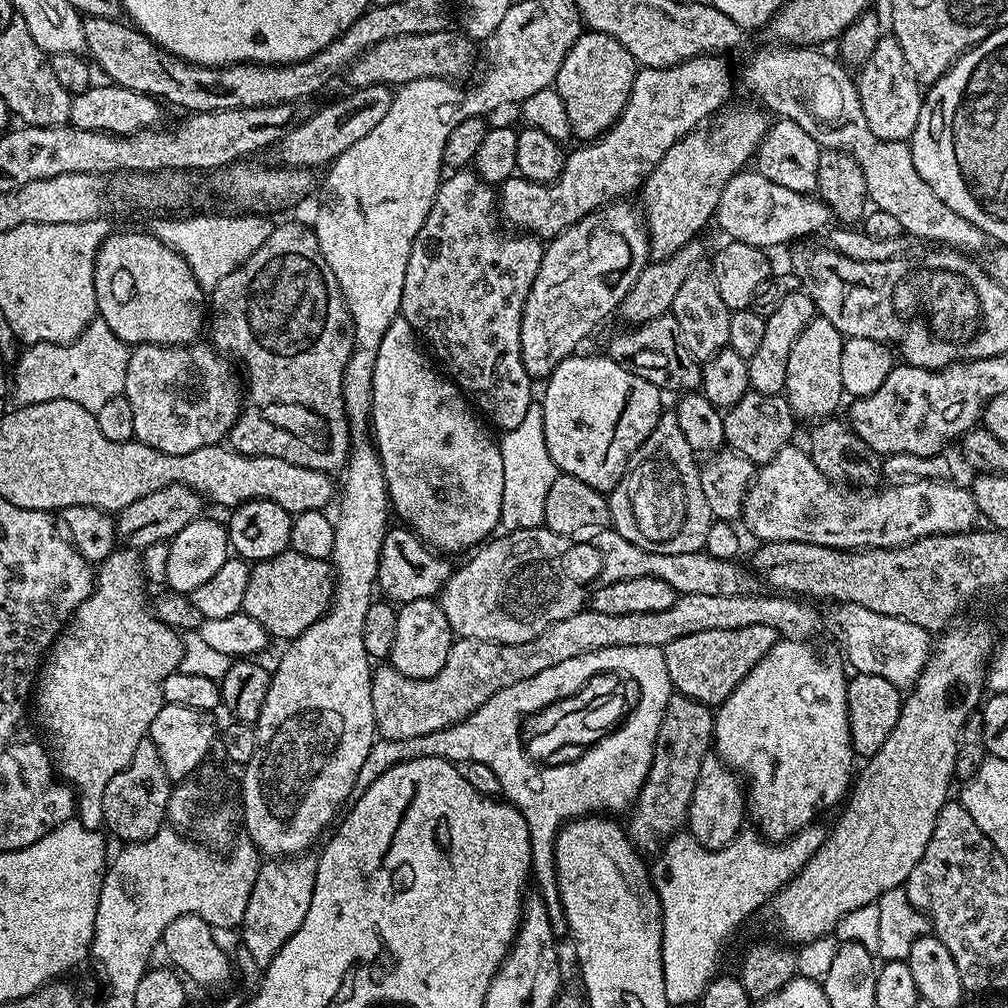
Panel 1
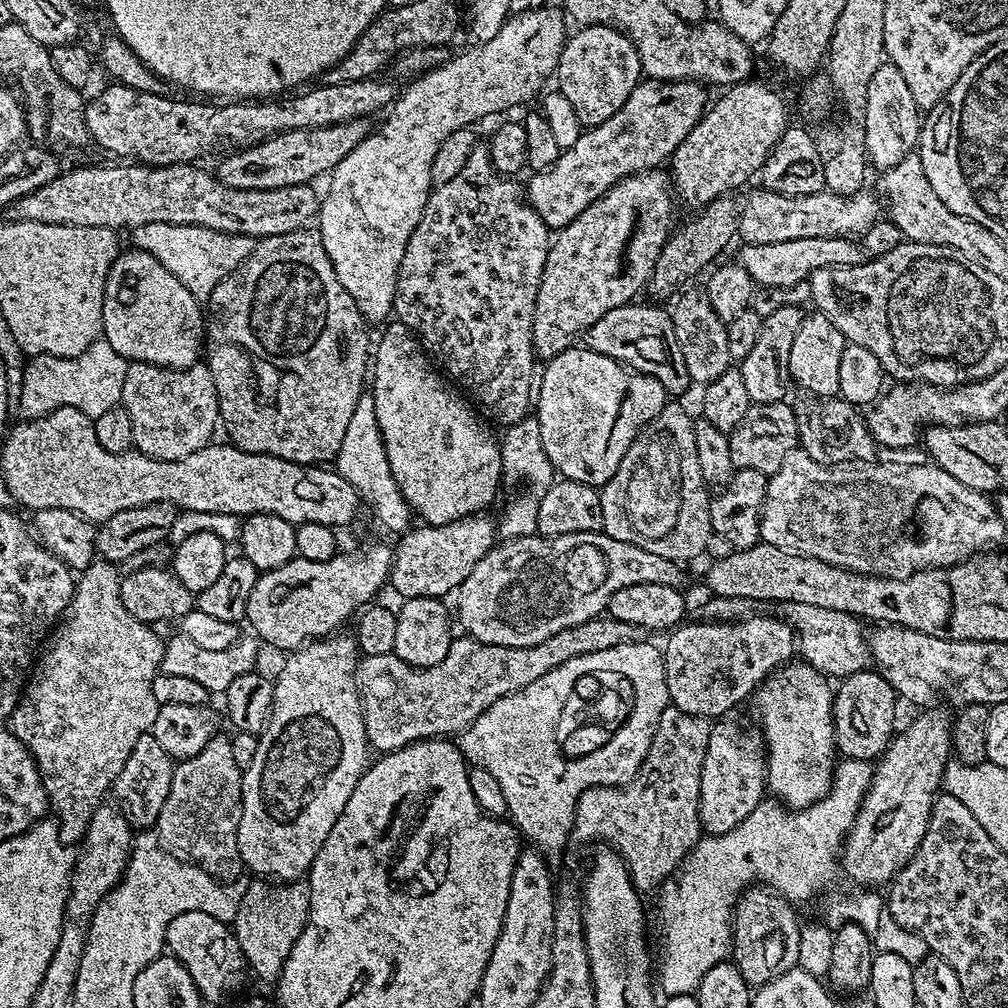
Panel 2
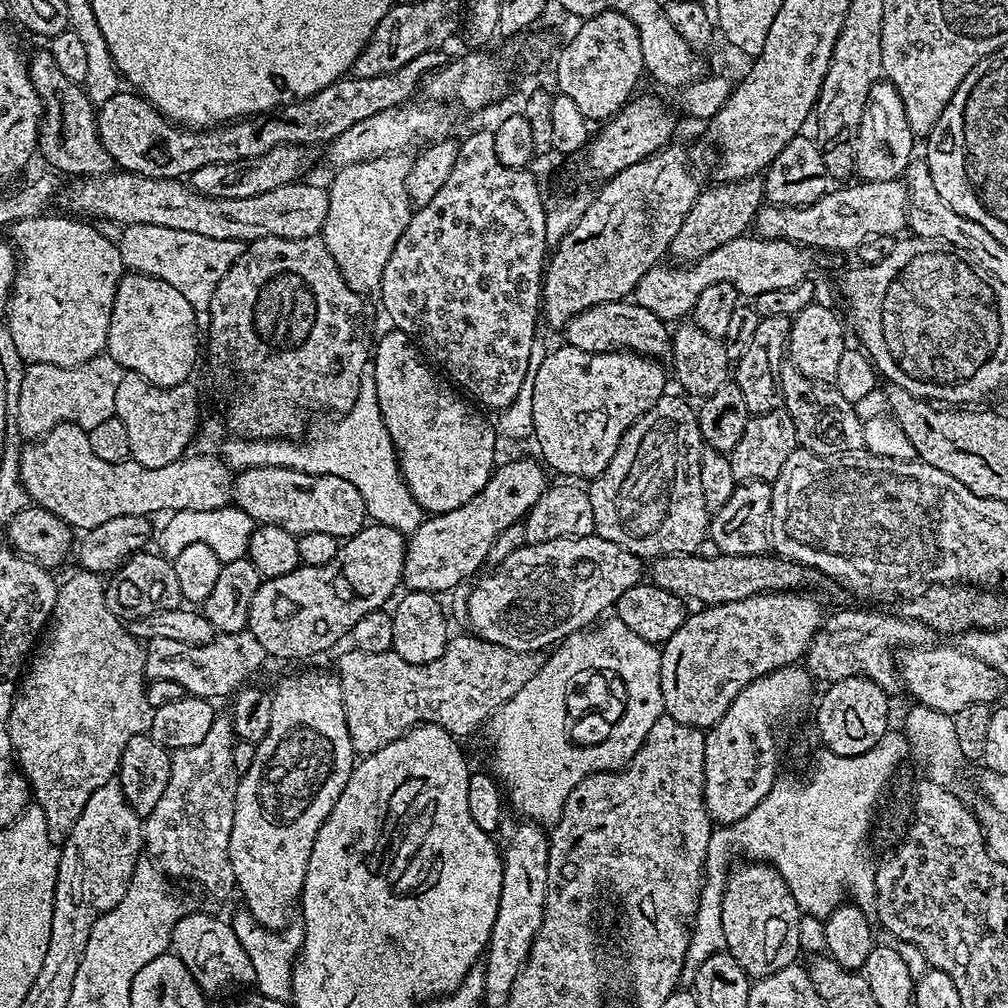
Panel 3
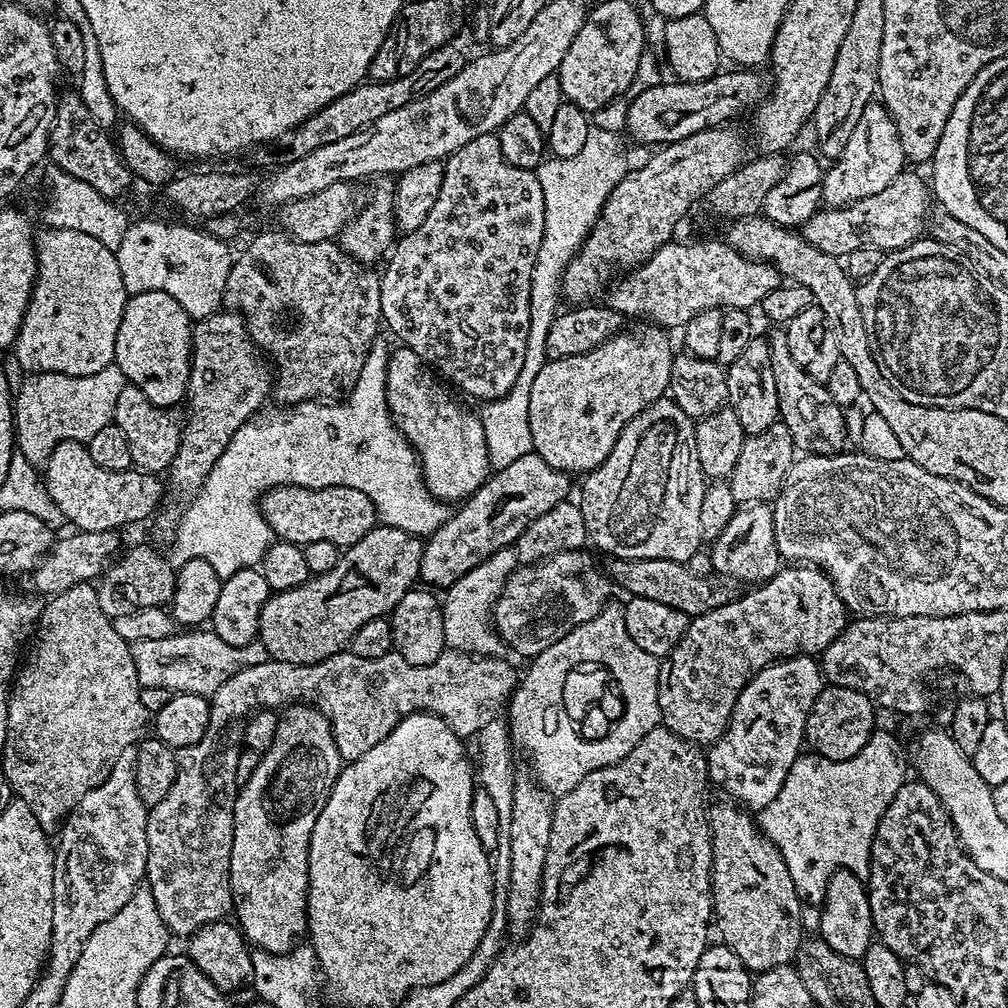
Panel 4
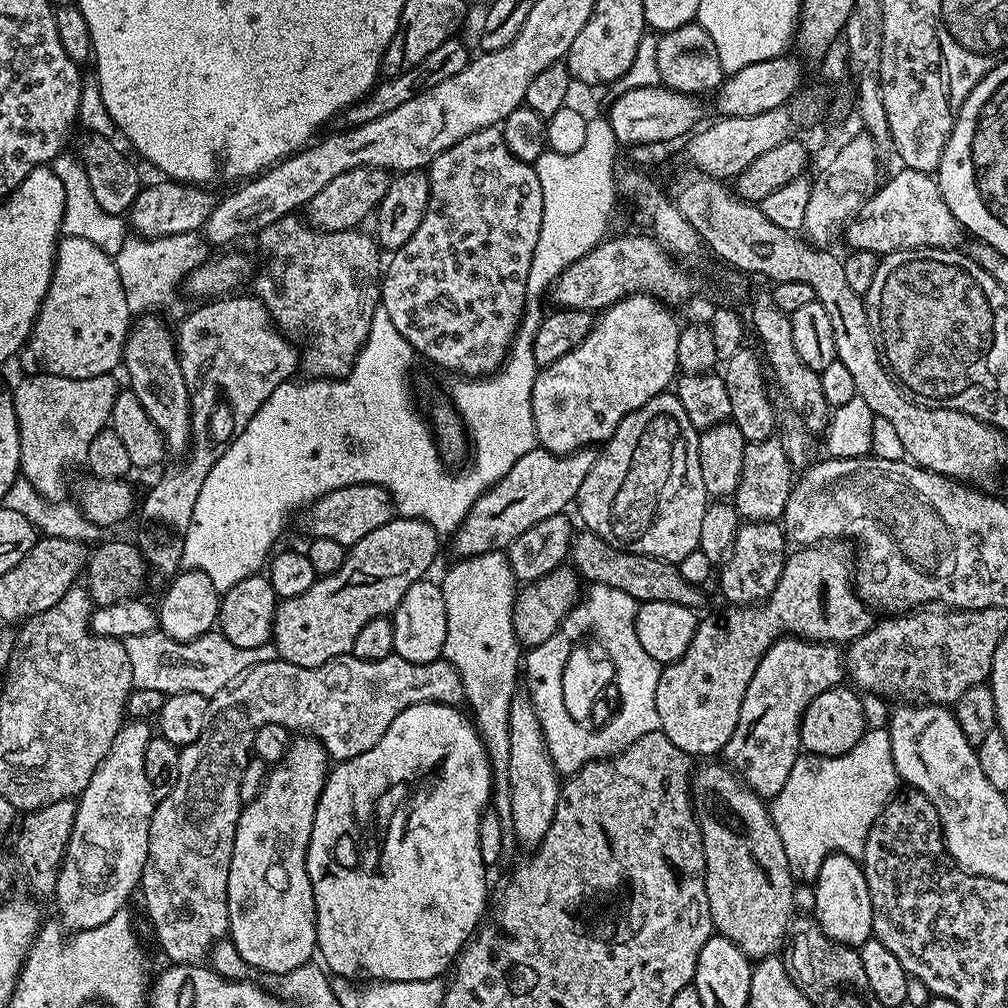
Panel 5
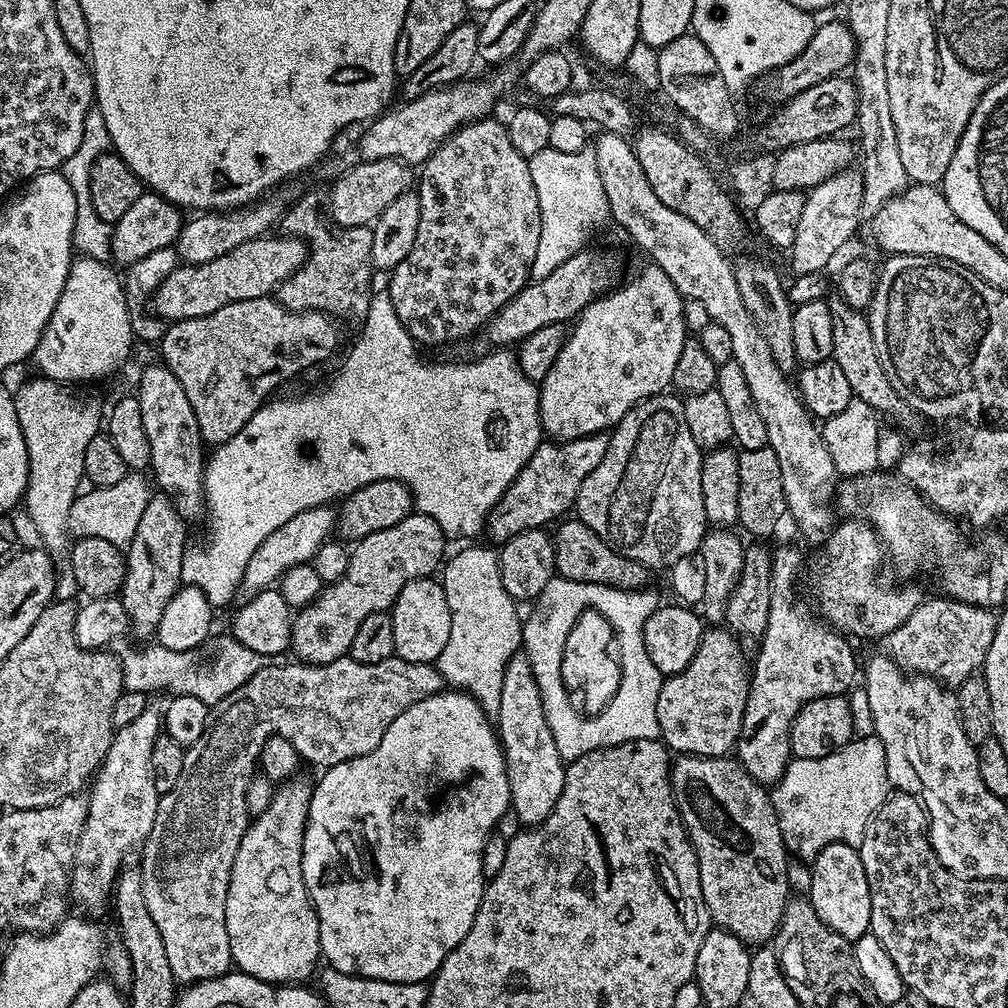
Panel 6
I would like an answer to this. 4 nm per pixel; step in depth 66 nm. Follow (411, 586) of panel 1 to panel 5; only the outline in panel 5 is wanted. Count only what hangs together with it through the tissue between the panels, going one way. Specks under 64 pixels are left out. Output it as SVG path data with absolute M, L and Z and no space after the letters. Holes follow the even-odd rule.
M539 446L522 454L522 458L518 458L518 462L514 462L510 474L506 474L494 487L482 493L478 502L474 502L474 506L458 526L458 530L454 534L457 557L475 558L487 552L506 550L512 545L514 538L518 538L518 534L526 534L526 530L530 530L530 526L538 526L538 522L542 522L542 518L561 515L565 511L564 507L575 501L582 481L586 479L586 474L590 474L597 455L597 449L592 446L580 448L566 456L557 456L556 453L548 452Z

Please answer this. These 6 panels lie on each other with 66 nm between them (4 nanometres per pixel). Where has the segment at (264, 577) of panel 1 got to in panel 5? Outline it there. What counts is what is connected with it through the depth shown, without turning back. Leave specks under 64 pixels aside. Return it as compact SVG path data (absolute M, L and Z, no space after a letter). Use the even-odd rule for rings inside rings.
M393 518L386 522L386 526L370 530L366 538L347 549L342 566L334 570L334 574L319 577L314 586L306 590L306 594L298 594L298 598L280 600L277 603L271 643L275 645L279 659L294 666L317 668L326 662L349 655L354 646L354 638L358 638L362 626L379 616L391 617L398 602L402 602L402 594L406 594L406 590L410 590L414 582L425 579L431 573L428 571L436 560L440 543L441 537L424 520Z

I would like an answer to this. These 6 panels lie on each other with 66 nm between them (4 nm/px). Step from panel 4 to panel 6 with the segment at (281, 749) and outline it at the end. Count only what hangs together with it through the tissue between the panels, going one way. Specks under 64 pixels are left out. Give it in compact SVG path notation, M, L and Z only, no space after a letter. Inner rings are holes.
M297 774L279 785L274 798L270 798L270 806L255 816L246 834L242 834L242 846L238 846L238 854L230 870L230 886L226 890L226 934L230 938L232 962L239 971L268 984L304 982L312 971L317 971L316 963L320 964L322 960L316 908L308 897L306 882L302 878L302 842L313 787L313 781L308 781L304 774Z

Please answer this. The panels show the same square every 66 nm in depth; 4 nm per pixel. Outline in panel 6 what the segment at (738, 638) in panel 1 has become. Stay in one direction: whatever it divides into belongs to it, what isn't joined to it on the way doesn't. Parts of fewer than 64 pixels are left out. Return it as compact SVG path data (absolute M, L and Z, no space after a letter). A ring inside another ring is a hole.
M863 518L841 521L827 533L822 544L824 553L816 560L816 577L812 580L816 587L814 608L837 632L879 641L898 630L898 626L914 614L922 595L912 582L905 583L908 584L905 588L887 588L879 584L876 571L880 568L880 556L882 560L882 545L876 538L875 528ZM709 627L698 646L698 654L690 658L690 666L667 677L661 683L658 694L659 739L663 740L673 753L685 756L728 756L735 749L736 740L740 737L750 683L750 664L749 661L744 661L743 651L745 652L745 649L740 641L727 627Z

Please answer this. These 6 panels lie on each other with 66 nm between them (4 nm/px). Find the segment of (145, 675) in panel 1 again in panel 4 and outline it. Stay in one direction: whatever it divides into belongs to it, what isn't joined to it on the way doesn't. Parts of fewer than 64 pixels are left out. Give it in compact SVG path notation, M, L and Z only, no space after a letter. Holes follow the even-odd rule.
M91 583L75 584L70 586L70 590L62 590L58 595L51 597L47 603L43 605L34 639L27 649L26 659L19 665L8 694L8 737L2 746L2 752L4 752L2 774L8 779L8 785L20 801L30 806L30 810L34 810L34 818L38 818L44 831L56 834L59 833L64 821L76 809L78 802L82 802L82 798L86 798L86 794L90 794L90 790L94 790L94 786L98 786L110 774L113 762L122 753L129 751L145 735L144 727L147 724L149 727L150 714L146 706L142 706L141 684L138 670L135 669L134 658L131 656L131 644L122 638L122 634L118 634L113 617L106 615L98 606L95 587Z

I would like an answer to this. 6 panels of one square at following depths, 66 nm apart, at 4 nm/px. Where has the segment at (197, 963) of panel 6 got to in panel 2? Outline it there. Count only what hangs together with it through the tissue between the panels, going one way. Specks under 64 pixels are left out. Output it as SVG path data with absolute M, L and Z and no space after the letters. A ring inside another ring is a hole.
M611 618L587 620L578 626L550 634L546 642L534 646L494 646L464 634L453 639L446 658L438 666L415 668L395 654L363 657L356 665L360 686L360 709L364 715L366 738L377 753L396 752L418 740L452 738L469 728L498 698L506 698L542 674L586 654L610 650L610 646L634 644L645 639L645 629ZM213 736L198 755L179 761L173 767L170 794L166 794L162 814L158 814L154 825L159 839L173 853L207 868L217 880L235 881L235 876L242 872L236 854L236 835L243 785L237 769L230 766L229 737Z

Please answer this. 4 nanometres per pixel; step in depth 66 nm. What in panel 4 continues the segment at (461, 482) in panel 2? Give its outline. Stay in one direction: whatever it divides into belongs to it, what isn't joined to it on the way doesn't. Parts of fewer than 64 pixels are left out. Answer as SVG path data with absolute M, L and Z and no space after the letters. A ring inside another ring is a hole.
M396 346L388 353L386 366L386 398L396 429L412 444L420 457L420 469L430 494L445 502L463 502L484 485L490 475L486 430L475 411L463 408L450 393L445 381L414 350Z

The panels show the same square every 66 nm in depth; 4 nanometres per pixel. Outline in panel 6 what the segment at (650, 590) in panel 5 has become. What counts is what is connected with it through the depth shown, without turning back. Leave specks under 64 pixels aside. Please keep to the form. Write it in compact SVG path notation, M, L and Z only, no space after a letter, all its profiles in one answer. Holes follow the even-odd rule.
M578 518L568 519L561 519L555 525L556 532L551 533L556 576L559 579L605 584L626 590L644 590L649 587L650 570L645 564L639 564L623 556L604 537L594 534L594 530L590 530L590 526L586 526Z

